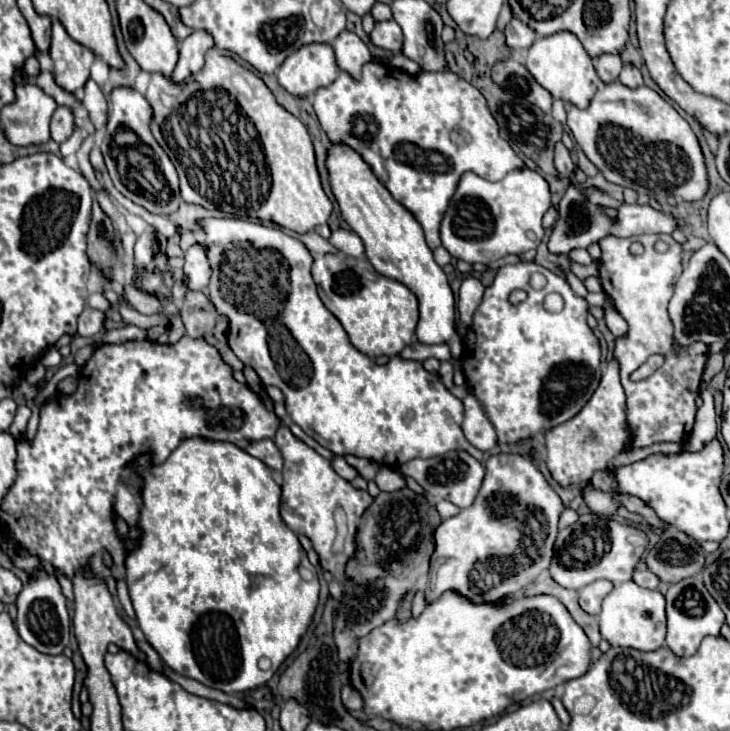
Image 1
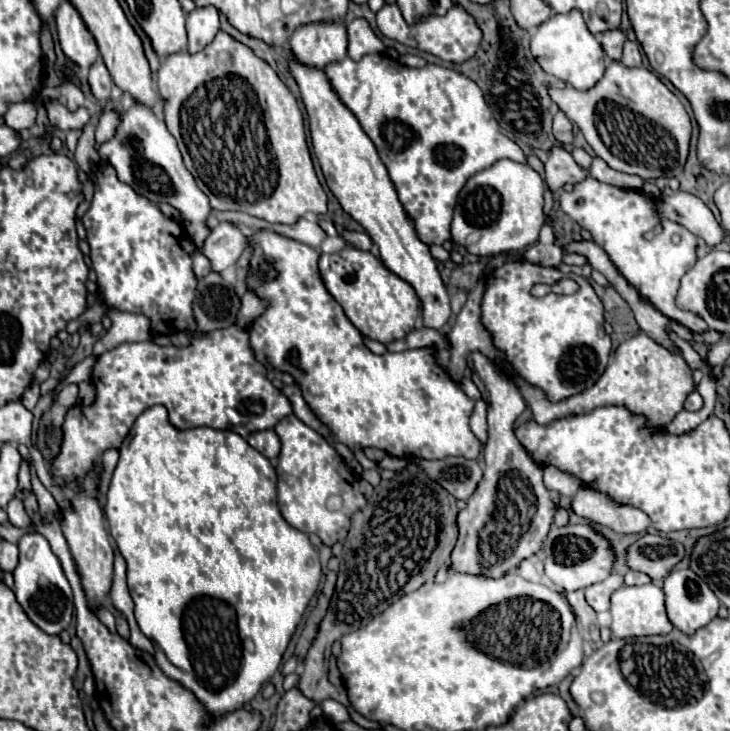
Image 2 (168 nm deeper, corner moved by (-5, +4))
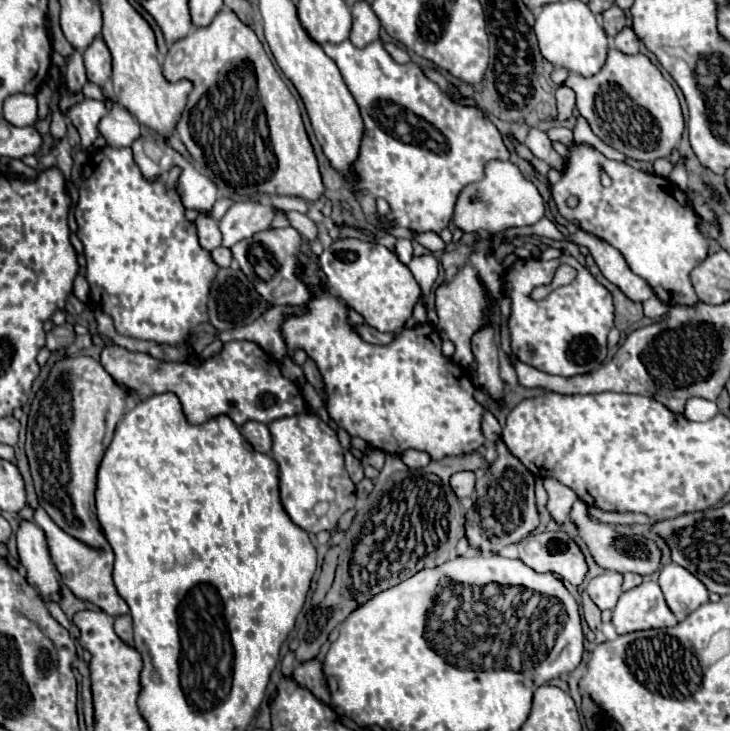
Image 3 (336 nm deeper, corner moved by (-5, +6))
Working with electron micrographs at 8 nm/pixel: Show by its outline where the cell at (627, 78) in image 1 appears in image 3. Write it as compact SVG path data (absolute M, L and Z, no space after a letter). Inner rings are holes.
M624 28L616 38L614 38L614 46L624 52L624 54L638 54L640 52L640 40L634 34L632 28Z

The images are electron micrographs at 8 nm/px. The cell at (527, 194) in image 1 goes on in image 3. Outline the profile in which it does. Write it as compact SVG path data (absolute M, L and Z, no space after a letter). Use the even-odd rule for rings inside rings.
M490 160L486 164L486 176L480 182L468 184L454 208L454 226L462 232L484 232L484 234L500 234L510 228L524 228L536 224L544 216L544 200L538 188L520 172L520 168L512 162Z

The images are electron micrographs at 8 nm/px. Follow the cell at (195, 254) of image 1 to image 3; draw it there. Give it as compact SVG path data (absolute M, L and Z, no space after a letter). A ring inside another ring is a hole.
M260 202L232 204L224 214L224 218L218 222L222 232L222 246L232 248L236 242L252 238L254 234L266 230L272 218L274 218L272 208Z

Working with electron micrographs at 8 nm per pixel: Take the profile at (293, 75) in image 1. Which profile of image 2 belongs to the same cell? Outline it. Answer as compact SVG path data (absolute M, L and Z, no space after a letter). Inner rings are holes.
M310 22L298 26L288 42L292 54L308 66L324 68L346 56L346 24L344 22Z

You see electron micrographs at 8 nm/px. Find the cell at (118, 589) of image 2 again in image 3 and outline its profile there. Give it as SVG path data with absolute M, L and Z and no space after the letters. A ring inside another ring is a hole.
M38 506L34 510L34 522L44 530L46 540L48 540L48 548L50 548L50 556L58 568L58 572L62 574L64 584L82 600L90 600L96 606L102 606L102 610L110 616L120 616L120 614L128 614L130 608L128 604L124 604L124 598L118 596L118 590L114 586L112 580L112 568L114 568L114 552L110 548L104 550L94 550L90 546L86 546L84 542L68 536L62 528L58 528L50 516L46 514L46 510L42 506Z

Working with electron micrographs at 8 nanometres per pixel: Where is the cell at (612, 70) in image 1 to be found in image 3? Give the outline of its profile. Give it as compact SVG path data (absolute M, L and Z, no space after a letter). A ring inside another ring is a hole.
M612 6L608 8L608 12L602 14L602 28L610 38L614 38L624 26L626 26L626 18L618 6Z

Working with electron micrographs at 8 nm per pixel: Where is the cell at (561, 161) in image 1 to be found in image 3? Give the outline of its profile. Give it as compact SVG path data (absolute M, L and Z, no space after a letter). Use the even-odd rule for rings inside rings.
M558 86L556 90L556 108L558 108L558 120L566 122L574 114L574 92L570 88Z

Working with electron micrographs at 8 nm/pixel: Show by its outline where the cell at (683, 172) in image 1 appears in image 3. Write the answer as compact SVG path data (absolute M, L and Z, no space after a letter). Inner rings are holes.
M610 50L602 72L590 78L568 74L568 88L576 94L576 110L590 124L592 132L608 146L620 150L626 158L638 162L654 162L668 158L684 132L684 116L680 100L670 82L664 80L660 70L644 56L624 56L620 50ZM604 92L604 112L598 112L598 94Z

